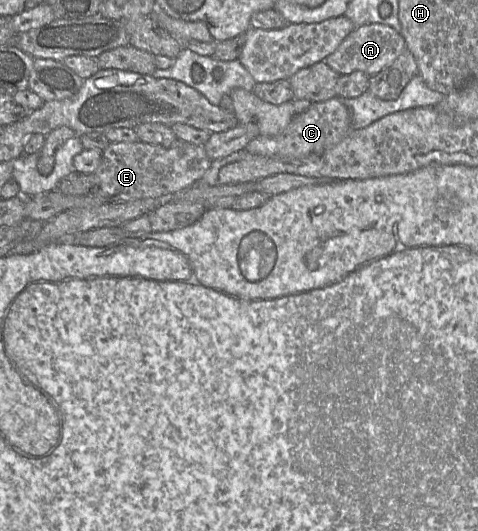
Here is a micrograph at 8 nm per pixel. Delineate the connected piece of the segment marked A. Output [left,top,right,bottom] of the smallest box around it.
[323,23,405,77]

